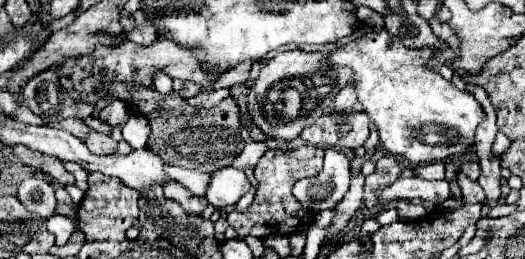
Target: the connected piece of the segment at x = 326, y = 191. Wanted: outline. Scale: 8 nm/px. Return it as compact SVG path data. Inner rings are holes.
M325 149L325 167L317 177L295 181L293 195L313 213L333 209L349 189L351 159L337 149Z

